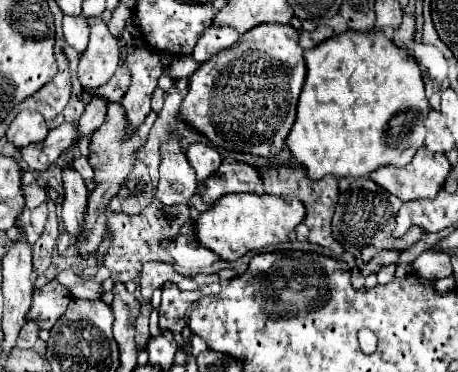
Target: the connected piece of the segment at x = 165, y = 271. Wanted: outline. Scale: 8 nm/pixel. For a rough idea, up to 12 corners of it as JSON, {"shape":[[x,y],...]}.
{"shape":[[147,262],[141,270],[141,298],[165,282],[181,290],[197,290],[195,280],[181,276],[173,266]]}

